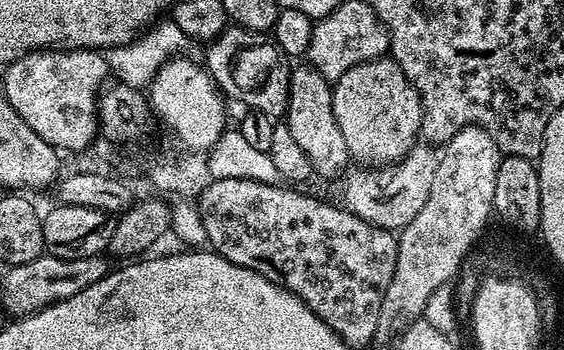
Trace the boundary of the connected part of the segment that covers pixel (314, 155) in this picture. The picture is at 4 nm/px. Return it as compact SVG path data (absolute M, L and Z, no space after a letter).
M300 65L288 75L286 124L290 128L290 136L294 136L302 152L306 152L306 160L310 160L313 175L317 179L328 178L336 173L339 175L349 165L350 155L346 139L338 128L338 120L334 120L333 83L327 82L313 66Z

